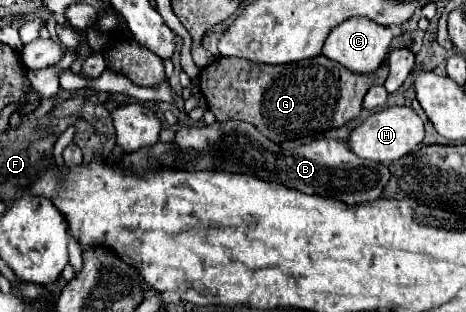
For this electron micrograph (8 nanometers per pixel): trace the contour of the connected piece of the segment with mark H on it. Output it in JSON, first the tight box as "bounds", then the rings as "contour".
{"bounds":[348,106,424,164],"contour":[[[392,106],[374,112],[362,126],[358,126],[350,138],[348,146],[350,150],[360,158],[370,158],[382,164],[390,164],[392,160],[398,160],[412,152],[418,144],[424,140],[424,122],[410,106]]]}

